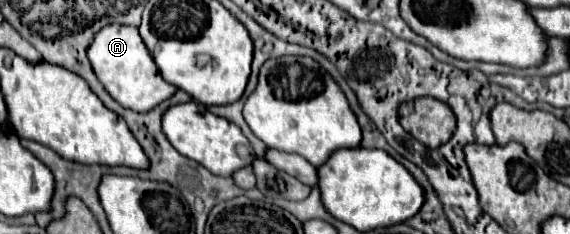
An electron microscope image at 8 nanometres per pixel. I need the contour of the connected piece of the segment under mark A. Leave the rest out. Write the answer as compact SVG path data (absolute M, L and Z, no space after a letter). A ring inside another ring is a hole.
M122 24L104 26L88 46L88 60L98 80L104 82L106 92L128 110L148 112L152 106L168 100L176 92L176 88L160 76L138 30L132 26Z

